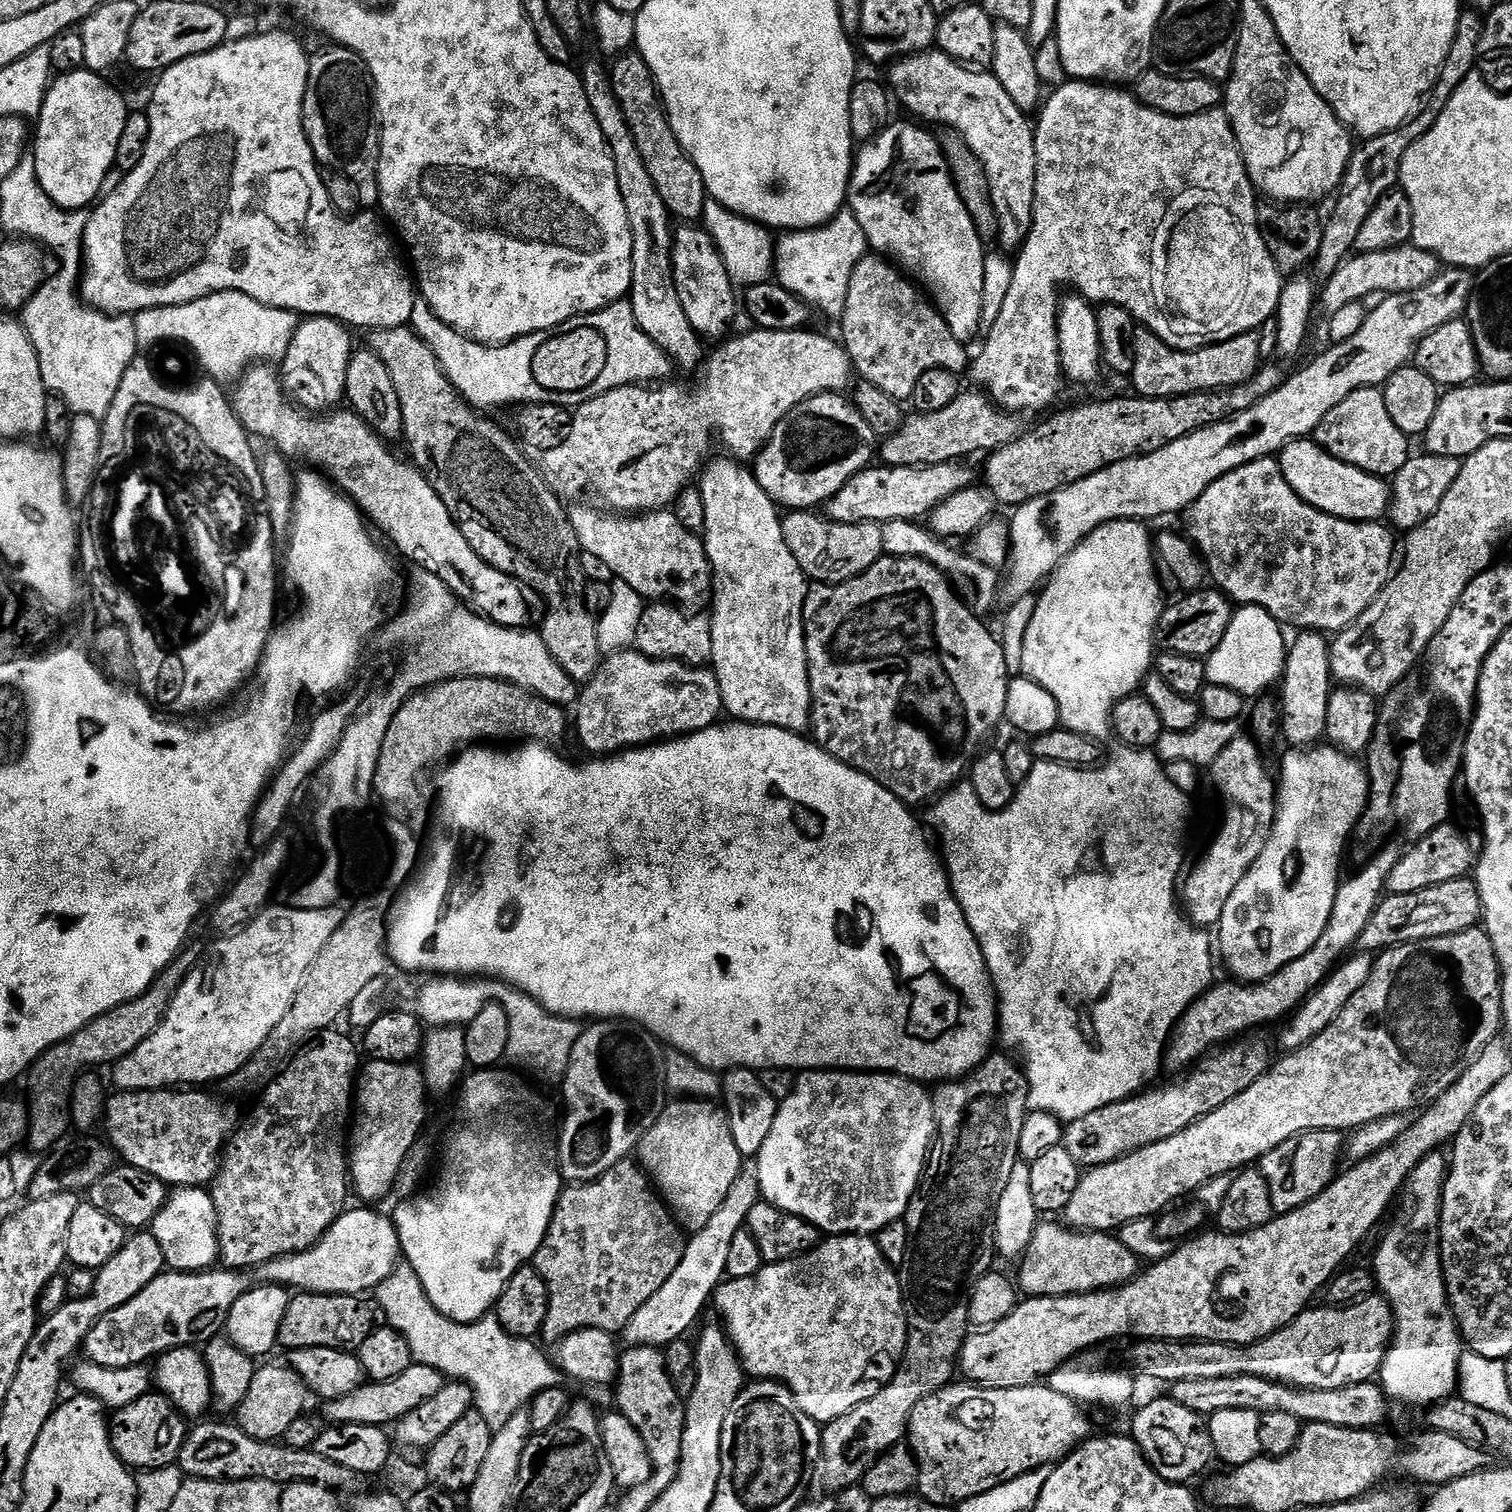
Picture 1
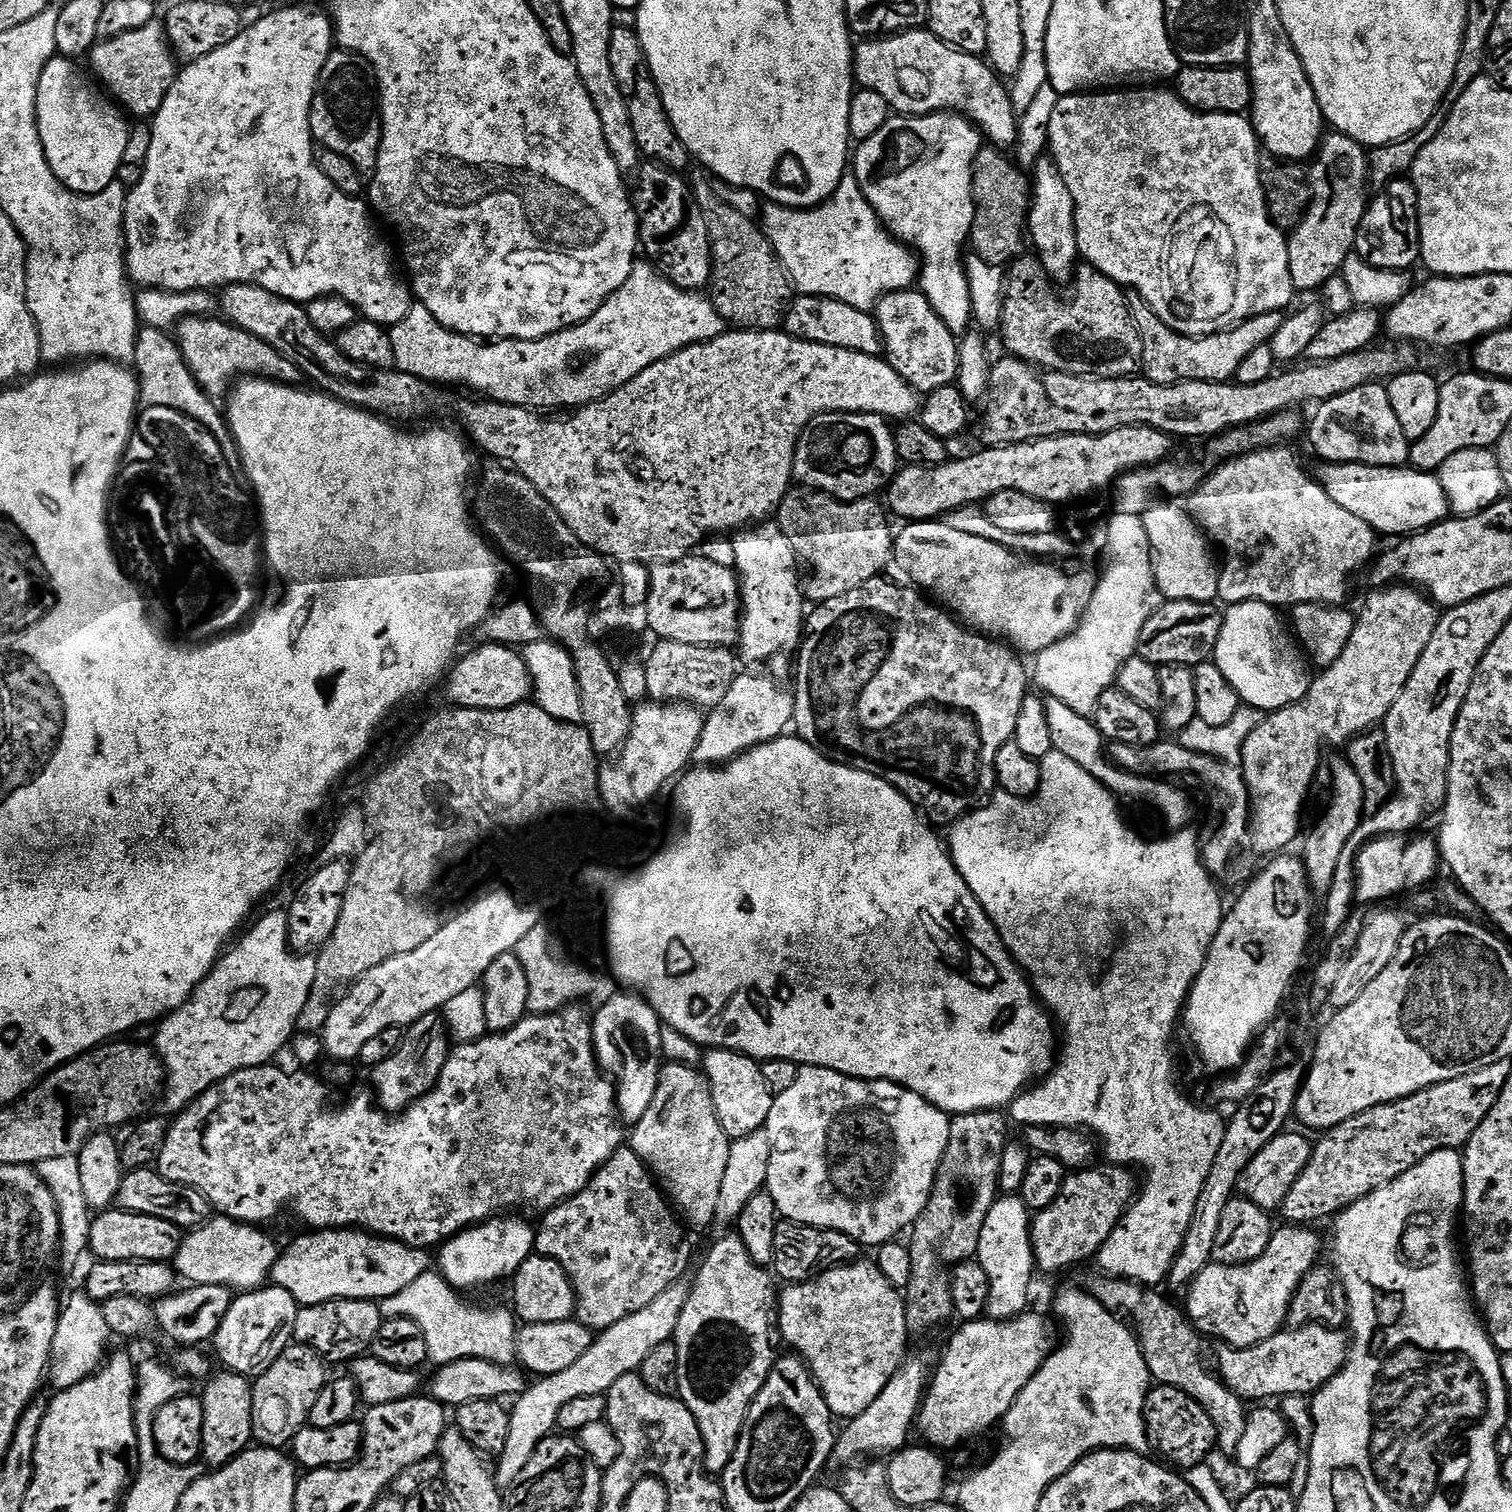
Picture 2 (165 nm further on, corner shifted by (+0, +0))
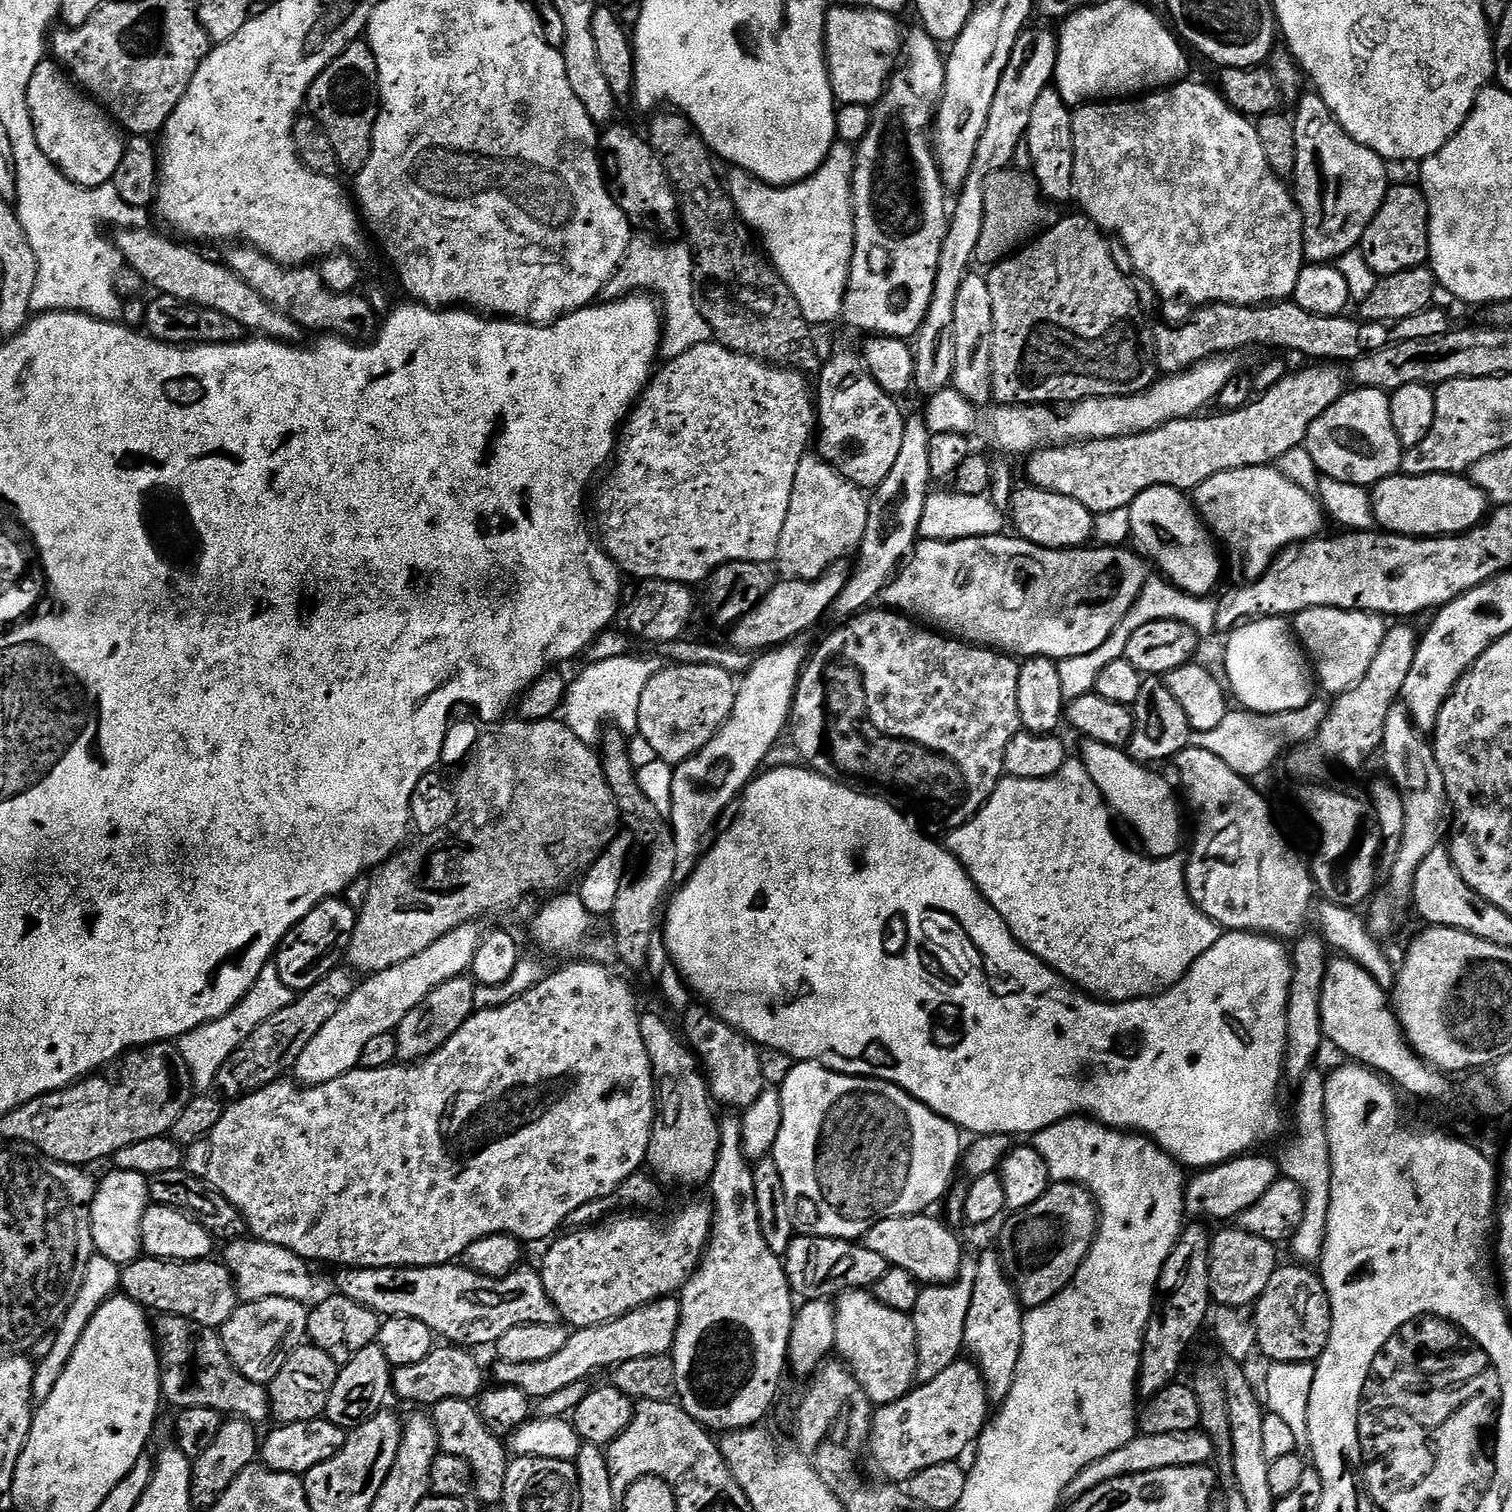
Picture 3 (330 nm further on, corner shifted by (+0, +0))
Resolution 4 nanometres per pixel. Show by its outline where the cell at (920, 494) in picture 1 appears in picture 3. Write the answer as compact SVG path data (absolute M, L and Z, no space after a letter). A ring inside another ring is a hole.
M1316 362L1308 367L1312 368L1304 368L1301 372L1289 371L1282 382L1278 382L1278 386L1256 398L1253 404L1236 408L1233 412L1224 412L1221 416L1204 414L1199 418L1171 420L1168 424L1161 424L1159 428L1138 432L1134 436L1082 440L1037 448L1027 457L1027 483L1047 492L1074 498L1074 502L1080 502L1082 506L1086 506L1086 510L1099 514L1127 508L1143 491L1159 484L1181 490L1194 490L1202 482L1206 482L1206 478L1214 478L1214 474L1222 474L1226 470L1275 465L1288 450L1303 445L1313 422L1322 418L1322 414L1326 414L1326 410L1330 410L1334 402L1344 397L1344 376L1336 369L1339 367L1335 363Z

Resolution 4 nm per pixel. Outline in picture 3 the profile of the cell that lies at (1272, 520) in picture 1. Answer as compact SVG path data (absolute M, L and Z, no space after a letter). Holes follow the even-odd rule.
M1276 466L1239 468L1214 474L1214 478L1206 478L1206 482L1202 482L1194 489L1194 496L1196 496L1194 497L1195 511L1203 520L1208 532L1222 545L1226 556L1228 551L1229 558L1244 571L1245 581L1260 577L1284 549L1319 537L1320 527L1324 522L1326 523L1325 513L1317 497L1284 477Z

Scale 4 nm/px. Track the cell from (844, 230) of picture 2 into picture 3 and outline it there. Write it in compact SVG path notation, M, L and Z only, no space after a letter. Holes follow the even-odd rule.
M837 142L830 146L830 154L822 162L820 169L797 184L767 184L765 180L760 180L740 168L732 168L729 176L726 176L726 191L732 205L736 207L737 216L755 233L758 240L760 235L767 259L794 294L809 326L832 324L844 315L844 295L848 292L848 271L854 254L852 171L855 165L855 147Z

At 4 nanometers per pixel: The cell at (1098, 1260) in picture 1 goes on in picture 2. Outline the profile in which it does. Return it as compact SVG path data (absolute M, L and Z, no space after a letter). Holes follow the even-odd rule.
M1100 1274L1100 1277L1090 1285L1090 1291L1098 1302L1102 1302L1106 1311L1119 1314L1130 1321L1144 1352L1149 1377L1156 1384L1174 1386L1182 1390L1182 1394L1189 1394L1194 1398L1206 1414L1209 1414L1216 1428L1216 1448L1224 1451L1228 1458L1235 1457L1238 1442L1246 1431L1247 1405L1243 1397L1226 1387L1217 1375L1210 1370L1210 1373L1208 1372L1202 1358L1203 1337L1193 1327L1187 1315L1181 1309L1179 1312L1167 1300L1167 1295L1159 1296L1156 1293L1159 1291L1138 1284L1134 1280L1122 1280Z

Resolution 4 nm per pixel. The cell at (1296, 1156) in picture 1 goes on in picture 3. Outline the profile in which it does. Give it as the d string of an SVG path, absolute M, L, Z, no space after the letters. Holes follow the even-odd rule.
M1256 1155L1236 1156L1233 1160L1227 1160L1225 1164L1197 1171L1193 1175L1196 1177L1187 1181L1184 1190L1185 1213L1200 1222L1232 1222L1246 1210L1250 1210L1250 1206L1254 1206L1254 1202L1258 1202L1258 1198L1262 1198L1262 1194L1266 1194L1266 1190L1270 1190L1270 1186L1274 1186L1274 1182L1282 1176L1280 1165L1275 1159Z

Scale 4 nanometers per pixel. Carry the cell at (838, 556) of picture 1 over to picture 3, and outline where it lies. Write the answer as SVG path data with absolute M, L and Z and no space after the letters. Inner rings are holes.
M805 454L805 456L798 462L798 474L794 474L794 490L790 494L790 510L786 510L786 520L782 526L782 532L780 534L780 541L776 546L776 556L778 560L781 560L786 567L789 568L791 575L797 580L819 580L821 576L827 572L828 568L835 564L841 563L845 558L844 556L851 557L853 553L857 551L862 542L862 538L866 534L866 518L868 517L868 501L869 497L864 496L864 492L855 484L852 480L847 480L842 473L839 472L839 467L833 466L829 461L821 458L819 455L812 456L813 454Z

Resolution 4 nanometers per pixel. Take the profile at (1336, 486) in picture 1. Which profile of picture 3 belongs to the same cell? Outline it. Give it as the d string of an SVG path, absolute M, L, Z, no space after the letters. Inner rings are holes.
M1447 472L1433 476L1388 476L1371 485L1370 495L1373 521L1383 531L1398 536L1431 538L1469 532L1490 512L1490 501L1479 486L1463 475Z

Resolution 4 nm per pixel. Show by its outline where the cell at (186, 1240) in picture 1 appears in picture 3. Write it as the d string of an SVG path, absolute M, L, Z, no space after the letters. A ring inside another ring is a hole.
M241 1238L227 1241L223 1245L222 1263L232 1272L236 1291L243 1303L249 1304L262 1298L290 1298L308 1302L312 1296L312 1272L300 1256L295 1256L282 1246L262 1242L255 1238Z

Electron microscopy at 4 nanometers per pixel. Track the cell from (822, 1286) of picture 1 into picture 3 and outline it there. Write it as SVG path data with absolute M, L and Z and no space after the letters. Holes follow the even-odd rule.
M868 1290L844 1292L835 1301L839 1359L858 1378L873 1405L889 1404L911 1392L916 1379L916 1331L909 1313L890 1310Z

